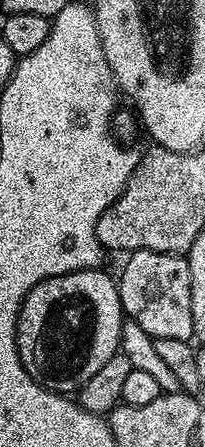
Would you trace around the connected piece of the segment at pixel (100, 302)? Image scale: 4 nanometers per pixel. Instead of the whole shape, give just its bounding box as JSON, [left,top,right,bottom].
[17,269,125,393]

